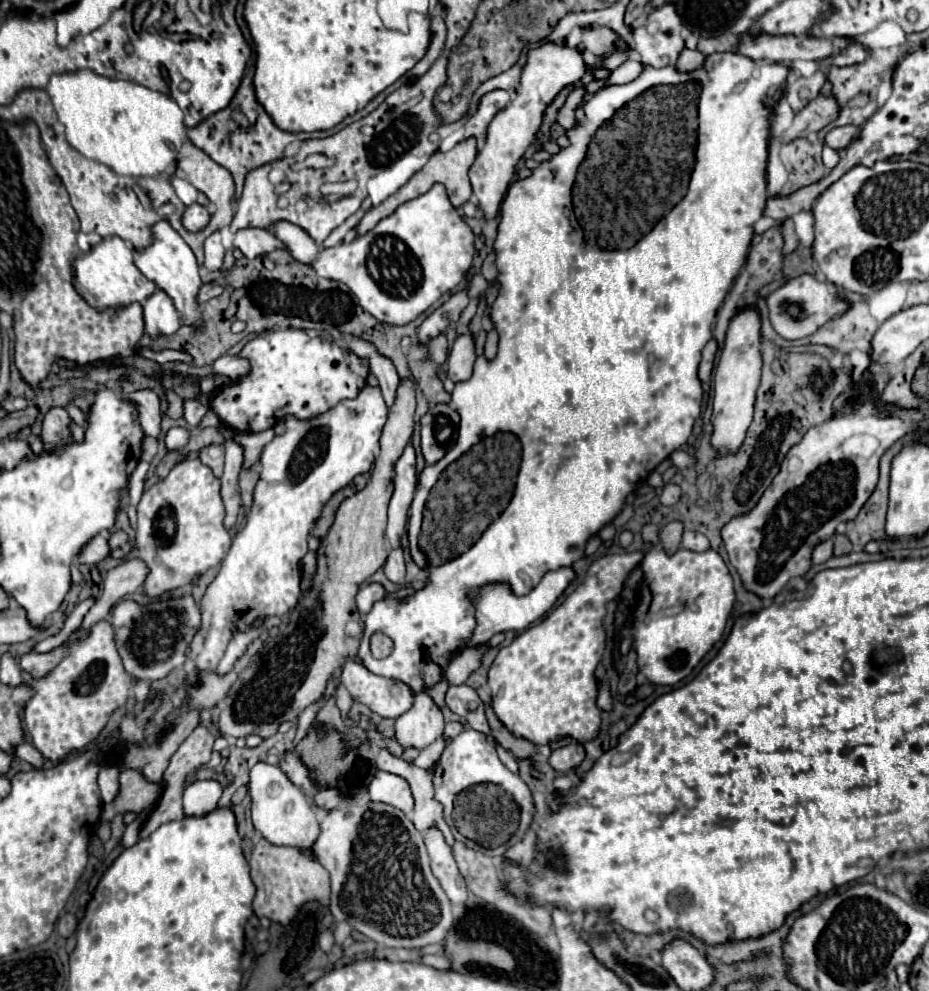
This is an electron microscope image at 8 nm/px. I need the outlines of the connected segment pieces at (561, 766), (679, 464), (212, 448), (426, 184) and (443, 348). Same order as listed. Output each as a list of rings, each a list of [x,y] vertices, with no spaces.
[[[571,741],[569,745],[555,749],[549,757],[549,763],[553,769],[567,773],[569,769],[577,767],[583,759],[585,759],[585,747],[579,741]]]
[[[675,451],[675,453],[671,455],[671,461],[673,461],[673,465],[675,465],[677,469],[681,469],[681,471],[695,463],[695,459],[693,459],[689,453],[685,453],[685,451]]]
[[[209,445],[209,447],[201,449],[201,453],[199,453],[199,459],[207,467],[211,467],[215,477],[221,477],[221,473],[223,473],[223,457],[225,457],[223,445]]]
[[[465,139],[465,141],[457,143],[457,145],[455,145],[451,151],[447,151],[447,153],[435,151],[435,153],[429,157],[429,161],[427,161],[395,195],[387,197],[383,203],[379,203],[377,207],[371,207],[371,209],[365,213],[365,217],[361,219],[361,223],[359,223],[359,227],[357,227],[357,229],[359,229],[359,235],[371,231],[381,219],[389,217],[399,205],[403,205],[403,203],[407,203],[409,199],[415,199],[415,197],[427,193],[433,183],[443,183],[443,185],[447,187],[447,193],[449,193],[449,199],[451,199],[453,207],[461,207],[461,205],[471,197],[471,183],[469,183],[467,171],[469,171],[469,167],[473,165],[475,155],[477,155],[477,139]]]
[[[445,333],[437,335],[435,339],[431,339],[427,343],[427,357],[431,361],[435,361],[437,365],[443,365],[447,361],[447,337],[445,337]]]

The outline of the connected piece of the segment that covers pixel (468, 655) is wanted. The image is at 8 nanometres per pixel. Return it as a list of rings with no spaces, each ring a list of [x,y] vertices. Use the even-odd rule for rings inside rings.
[[[497,633],[485,647],[463,648],[463,651],[459,651],[459,653],[449,661],[449,665],[447,665],[447,669],[445,669],[445,675],[447,675],[449,683],[453,683],[453,685],[465,683],[465,679],[479,668],[481,657],[483,657],[489,649],[497,647],[503,639],[505,639],[505,635],[503,635],[503,633]]]

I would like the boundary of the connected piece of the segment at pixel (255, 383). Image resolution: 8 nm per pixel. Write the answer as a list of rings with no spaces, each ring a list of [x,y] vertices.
[[[271,329],[251,339],[239,353],[251,361],[251,373],[237,383],[223,385],[211,399],[211,409],[221,421],[243,433],[265,431],[285,415],[311,419],[335,407],[341,399],[353,399],[367,383],[367,361],[339,343],[327,341],[315,331]]]

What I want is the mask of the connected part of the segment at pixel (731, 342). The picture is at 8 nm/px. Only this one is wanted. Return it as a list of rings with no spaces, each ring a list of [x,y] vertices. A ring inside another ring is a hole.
[[[745,309],[731,319],[727,329],[725,347],[715,371],[715,399],[713,399],[713,415],[711,415],[711,425],[713,425],[711,445],[717,451],[717,455],[729,455],[733,451],[739,451],[741,443],[745,441],[749,423],[753,421],[755,393],[761,377],[759,327],[761,327],[759,313],[755,309]]]

